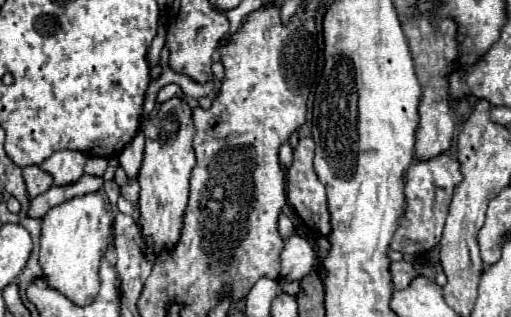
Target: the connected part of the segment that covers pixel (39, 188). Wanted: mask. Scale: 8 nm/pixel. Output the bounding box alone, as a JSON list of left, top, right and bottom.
[22,166,52,200]

